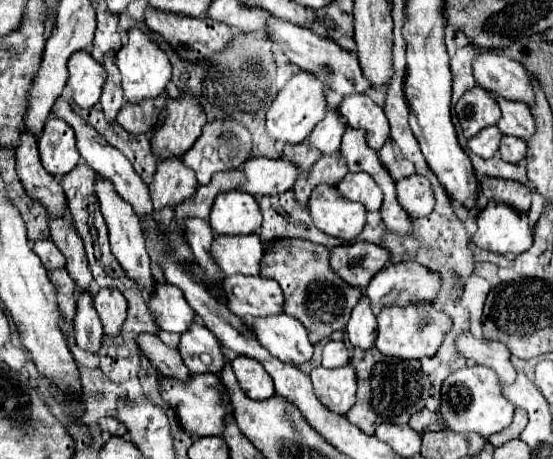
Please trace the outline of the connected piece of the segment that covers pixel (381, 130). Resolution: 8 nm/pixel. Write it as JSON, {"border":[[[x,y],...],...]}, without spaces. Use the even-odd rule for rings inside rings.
{"border":[[[354,93],[344,97],[338,111],[350,127],[366,131],[366,141],[376,151],[388,139],[388,133],[390,133],[388,119],[382,107],[378,107],[366,93]]]}

